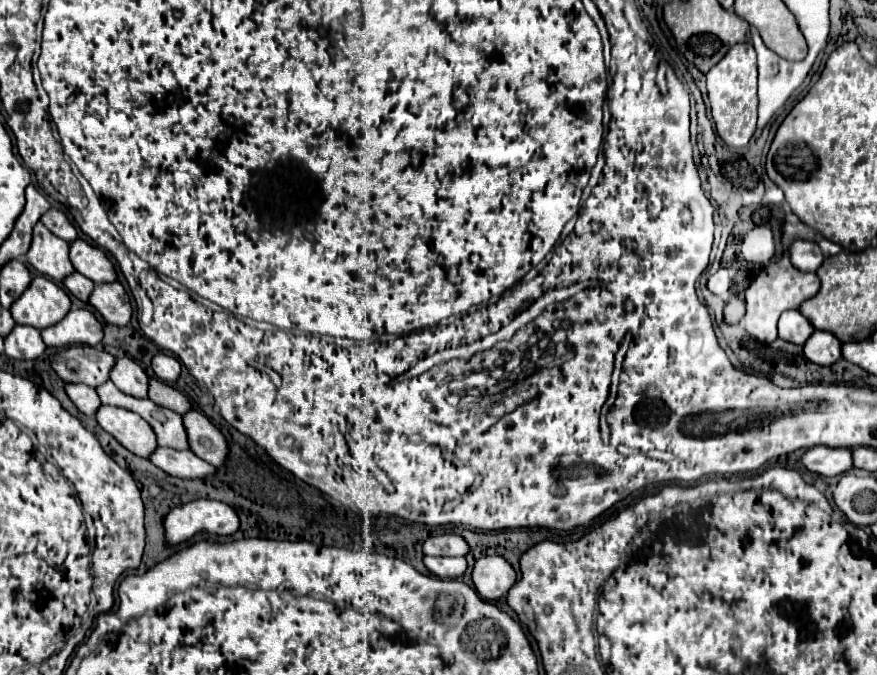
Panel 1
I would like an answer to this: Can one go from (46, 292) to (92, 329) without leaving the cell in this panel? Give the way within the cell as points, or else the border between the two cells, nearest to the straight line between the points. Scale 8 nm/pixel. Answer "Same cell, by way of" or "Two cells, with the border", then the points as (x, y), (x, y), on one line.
Two cells, with the border (40, 331), (56, 322), (60, 322), (72, 308)

